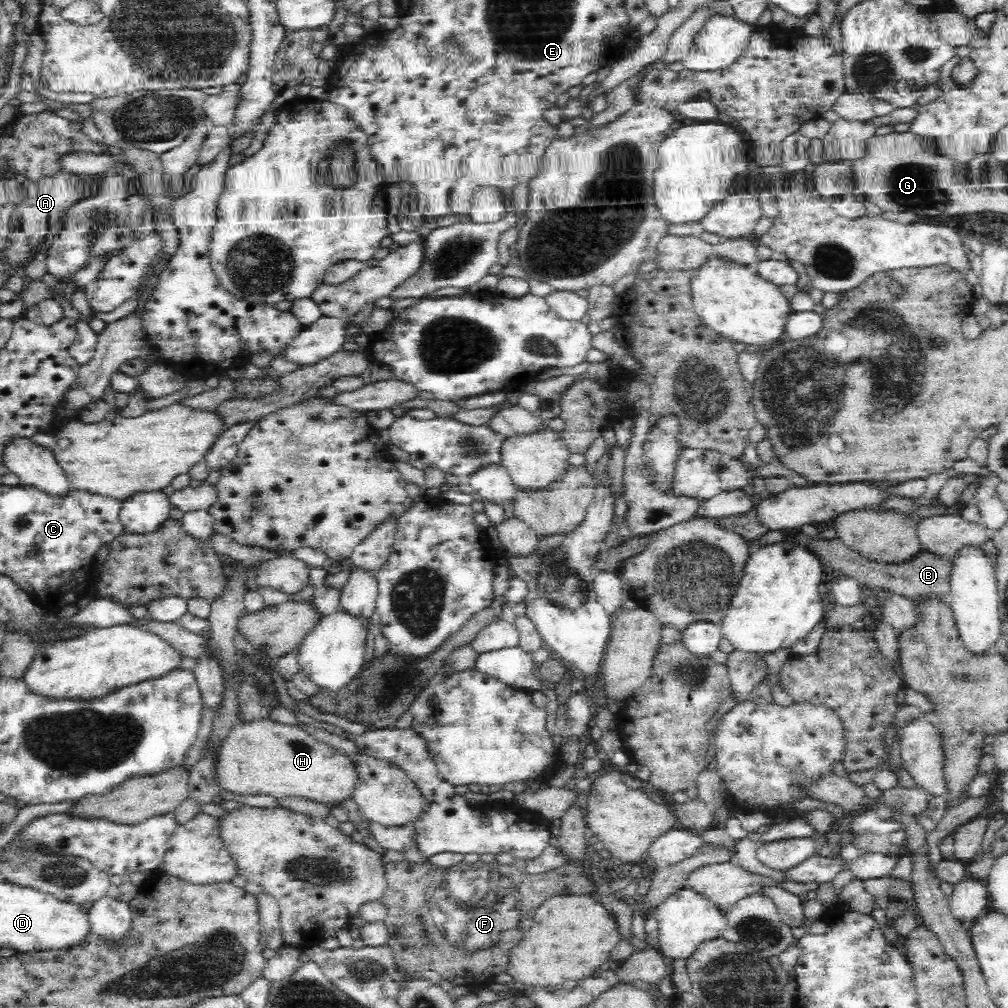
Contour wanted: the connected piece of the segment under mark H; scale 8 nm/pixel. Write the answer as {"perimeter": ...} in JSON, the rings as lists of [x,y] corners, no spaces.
{"perimeter":[[[272,719],[244,722],[244,724],[240,722],[234,724],[232,732],[222,745],[216,766],[216,777],[222,788],[235,795],[272,795],[277,799],[293,796],[332,805],[352,799],[356,786],[360,784],[359,769],[351,757],[330,743],[318,741],[304,728],[280,724]]]}

